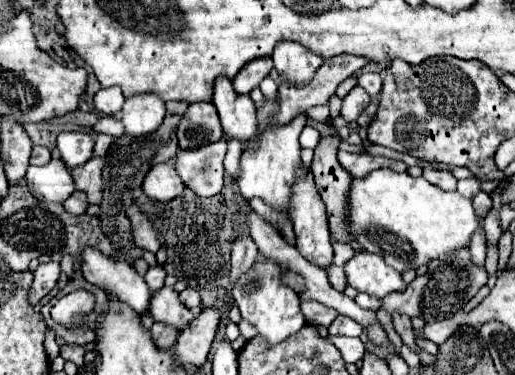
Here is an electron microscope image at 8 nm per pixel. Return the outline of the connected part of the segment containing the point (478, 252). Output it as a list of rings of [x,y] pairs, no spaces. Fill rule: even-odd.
[[[479,218],[481,226],[477,230],[477,234],[473,234],[469,244],[469,250],[471,253],[471,261],[475,264],[485,264],[485,230],[483,230],[483,218]]]

